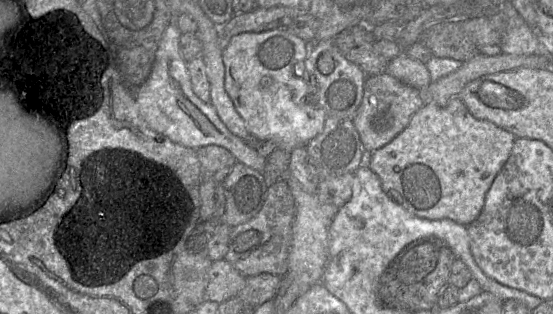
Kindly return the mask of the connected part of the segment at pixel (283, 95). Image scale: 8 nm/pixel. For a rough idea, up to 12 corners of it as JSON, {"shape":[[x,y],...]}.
{"shape":[[286,29],[233,36],[224,87],[250,135],[290,152],[324,128]]}

